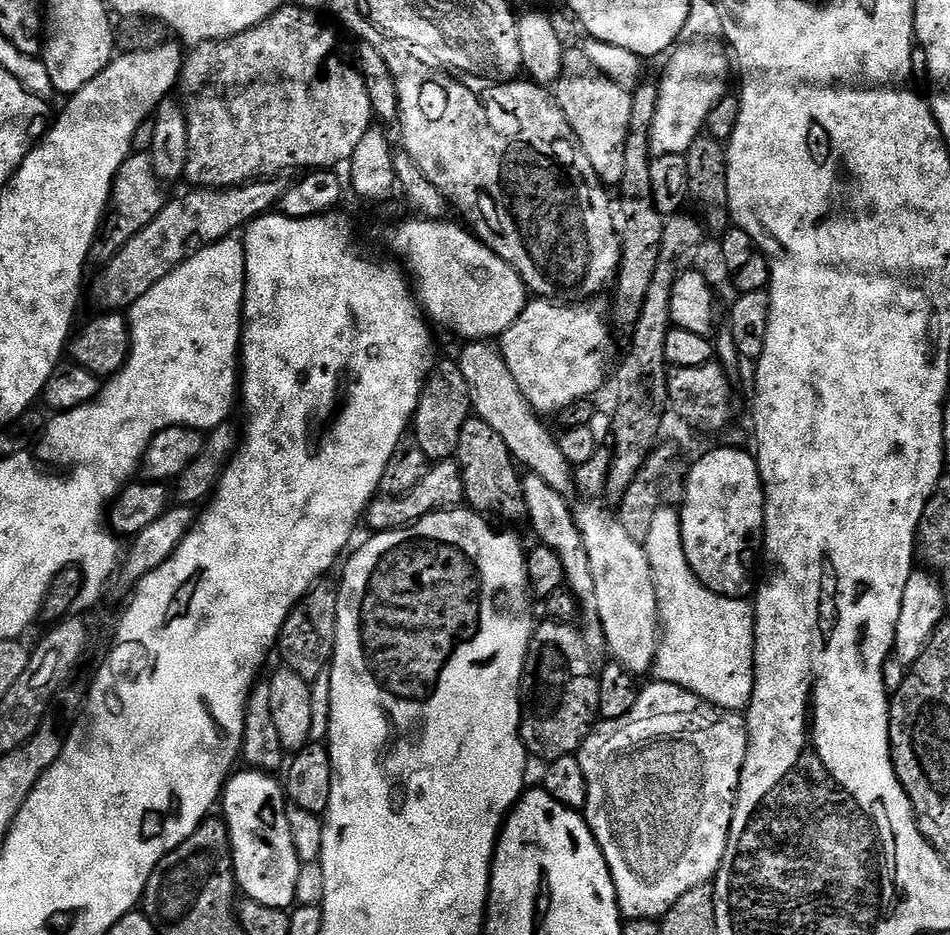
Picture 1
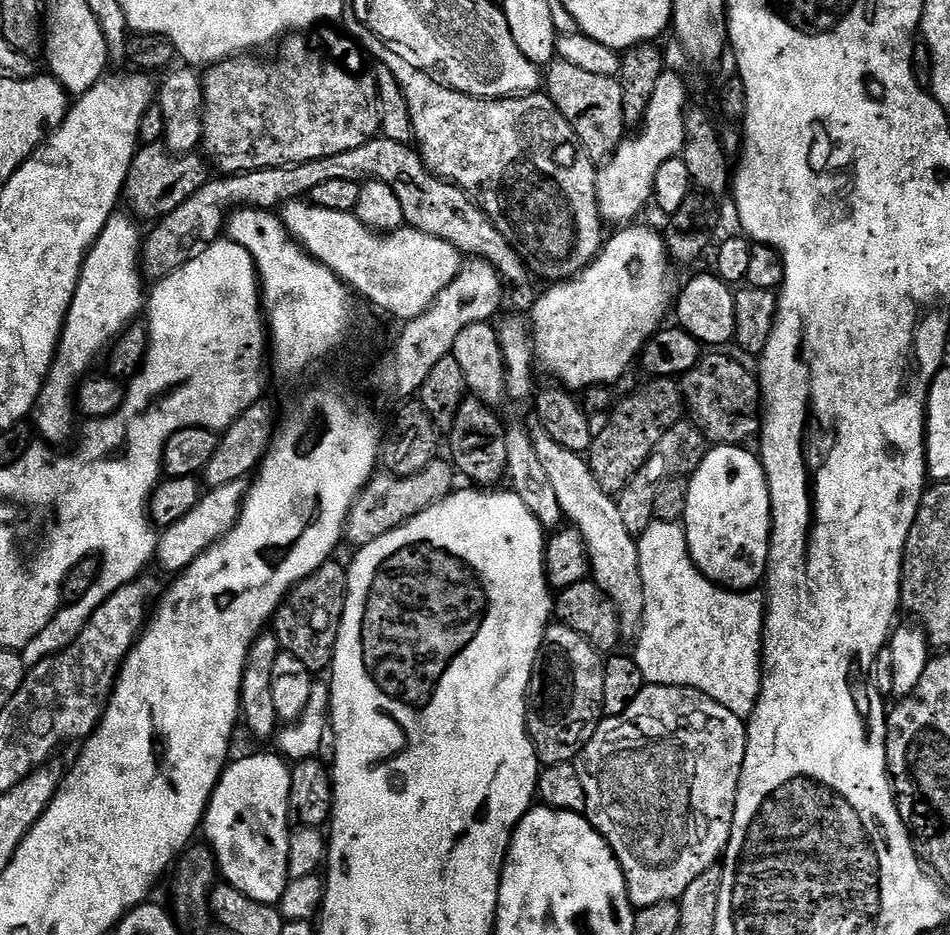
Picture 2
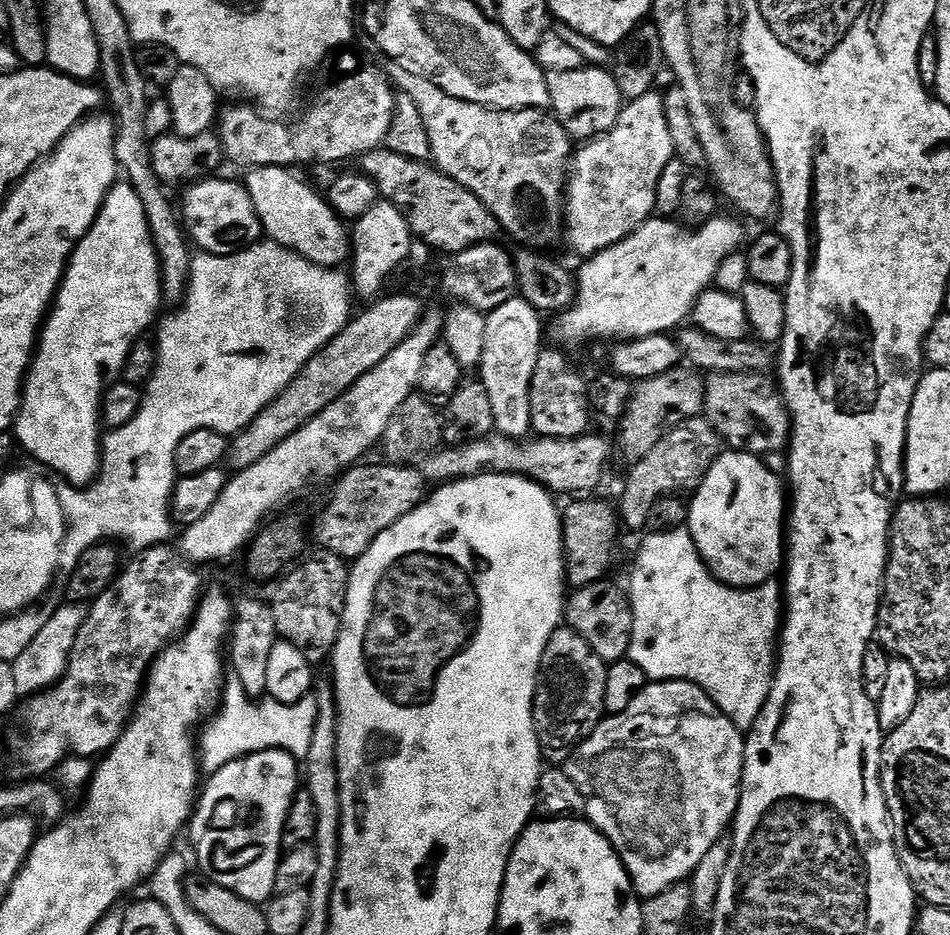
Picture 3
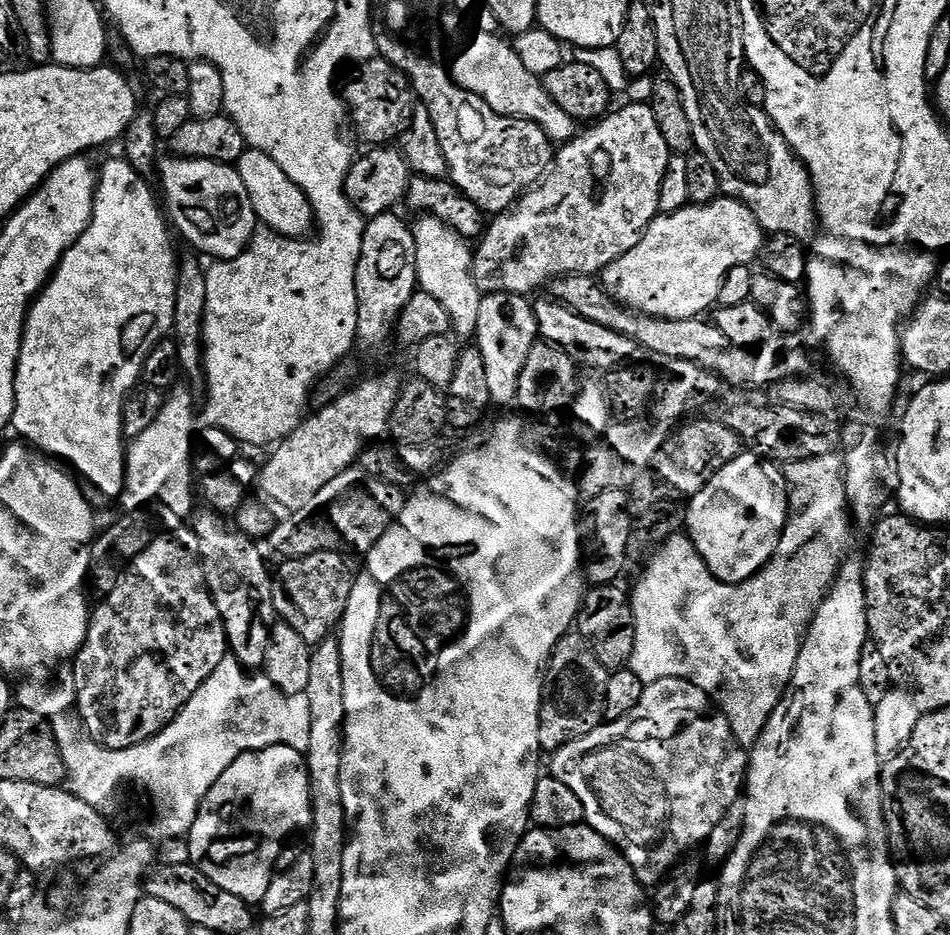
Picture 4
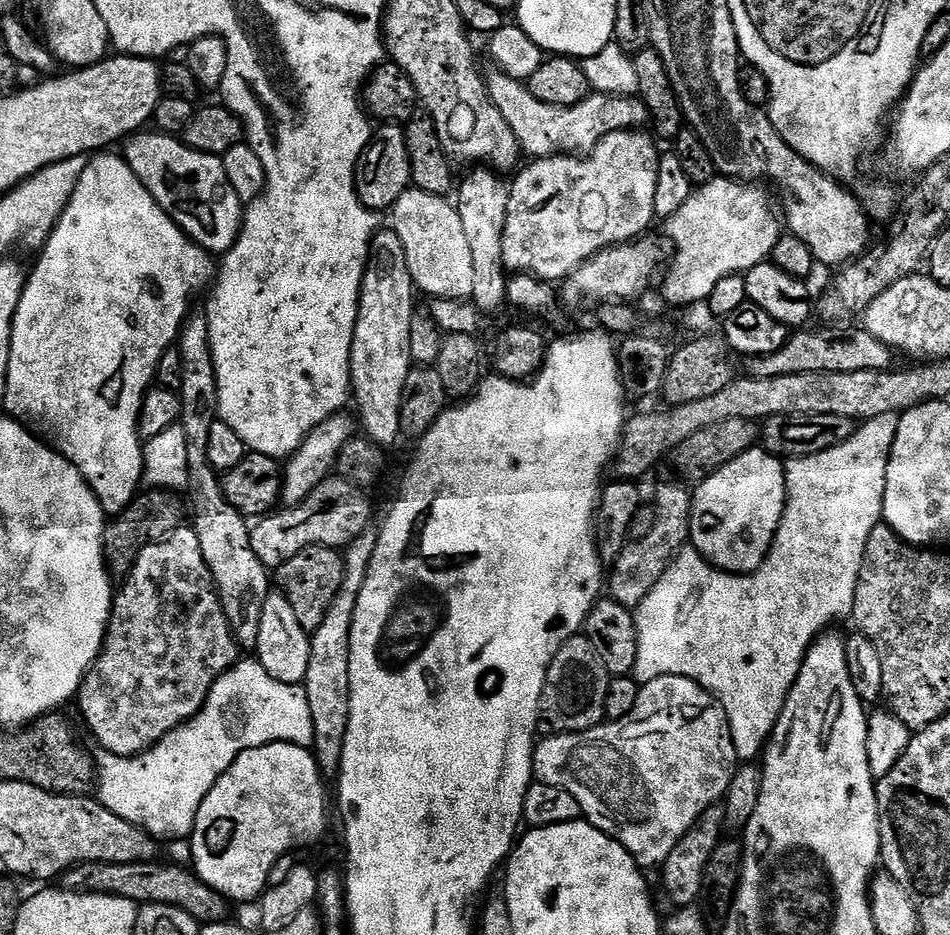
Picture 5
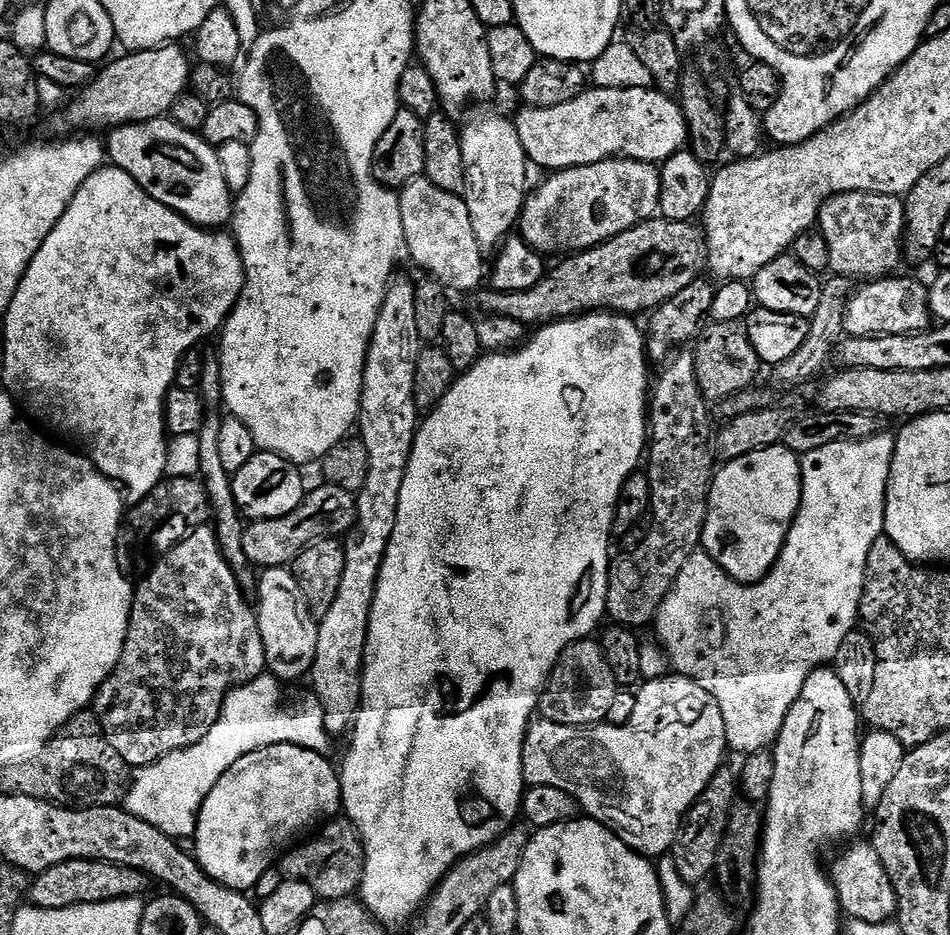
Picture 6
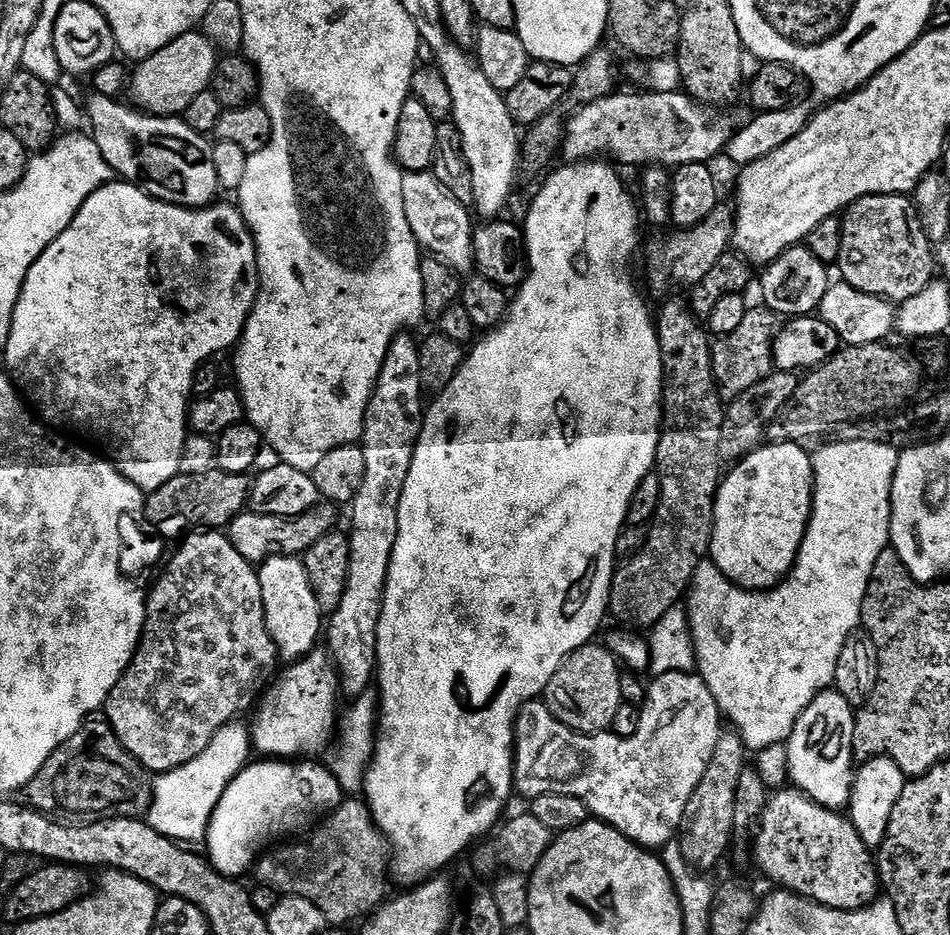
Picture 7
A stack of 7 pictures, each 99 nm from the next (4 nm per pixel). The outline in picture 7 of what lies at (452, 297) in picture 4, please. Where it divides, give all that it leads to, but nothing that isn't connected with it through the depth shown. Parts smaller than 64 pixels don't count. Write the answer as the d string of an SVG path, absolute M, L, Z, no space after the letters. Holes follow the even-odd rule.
M431 171L410 172L405 175L402 202L406 206L406 222L410 222L410 230L420 243L421 249L427 255L446 262L446 266L450 266L457 274L468 271L471 273L474 268L472 259L474 223L472 224L473 217L469 209L459 204Z

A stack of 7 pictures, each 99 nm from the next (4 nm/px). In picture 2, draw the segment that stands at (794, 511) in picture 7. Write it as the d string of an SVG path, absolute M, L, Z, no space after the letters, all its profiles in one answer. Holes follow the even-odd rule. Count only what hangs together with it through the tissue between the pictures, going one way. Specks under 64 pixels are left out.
M735 444L709 447L695 465L696 473L687 481L688 497L684 511L684 533L688 539L688 555L698 571L714 584L733 592L746 592L765 579L768 570L768 551L772 545L772 503L768 476L755 451Z

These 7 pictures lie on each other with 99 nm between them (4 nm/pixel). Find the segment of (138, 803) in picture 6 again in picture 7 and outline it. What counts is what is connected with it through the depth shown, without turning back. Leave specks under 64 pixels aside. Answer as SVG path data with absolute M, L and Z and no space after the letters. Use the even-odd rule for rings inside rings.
M233 722L222 726L222 730L218 730L218 734L214 734L214 738L206 746L206 750L202 750L202 754L198 754L198 758L169 772L161 772L153 779L152 805L148 808L146 819L151 828L158 830L158 834L177 842L183 842L188 846L195 845L195 840L203 841L207 837L212 812L226 790L226 786L250 760L250 756L248 756L248 752L250 753L250 728L247 723L240 723Z

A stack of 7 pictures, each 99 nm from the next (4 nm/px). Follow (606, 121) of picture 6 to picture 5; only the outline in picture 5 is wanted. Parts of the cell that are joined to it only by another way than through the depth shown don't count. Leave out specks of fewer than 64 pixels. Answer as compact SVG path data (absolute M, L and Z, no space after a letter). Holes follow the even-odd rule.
M489 71L486 79L488 93L494 106L498 106L498 114L506 118L520 143L521 151L535 159L587 154L606 134L634 130L647 125L650 120L648 108L639 98L589 94L572 108L559 108L538 102L538 98L530 94L527 83L510 78L505 72ZM628 112L636 112L636 116L628 116Z

